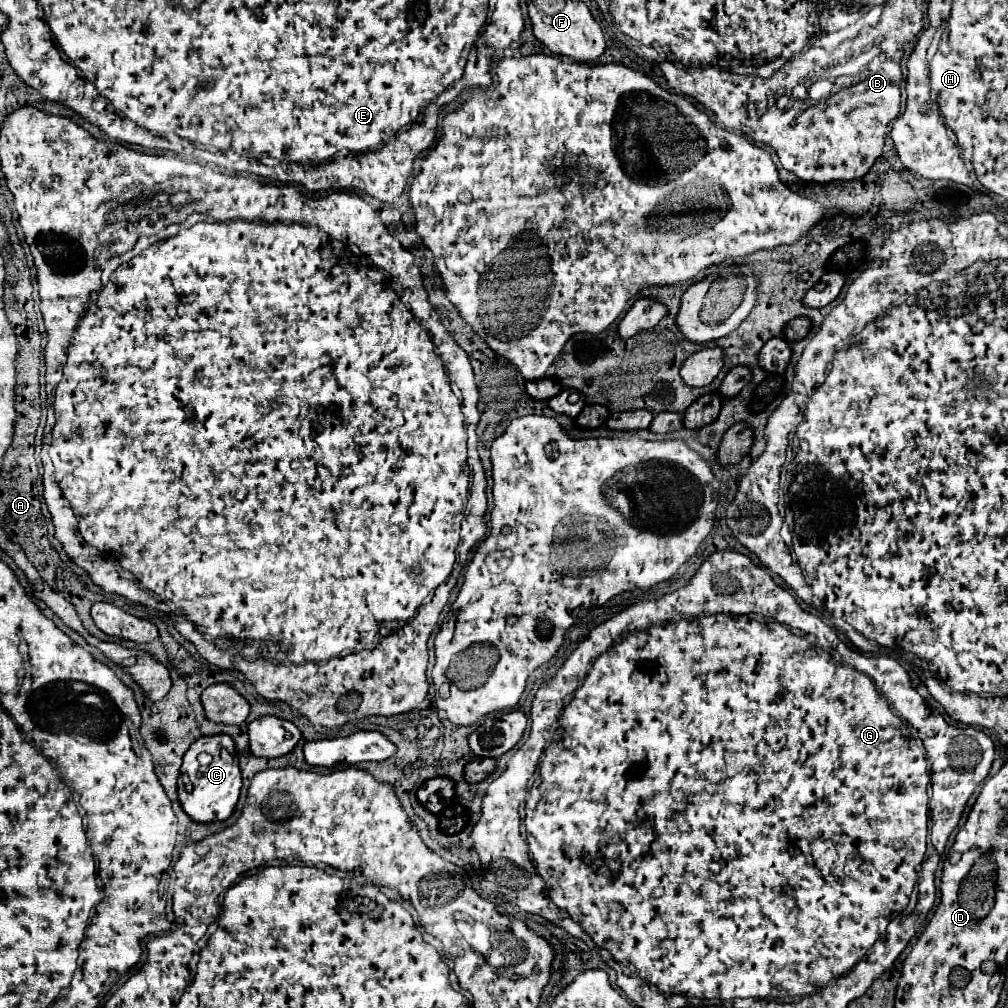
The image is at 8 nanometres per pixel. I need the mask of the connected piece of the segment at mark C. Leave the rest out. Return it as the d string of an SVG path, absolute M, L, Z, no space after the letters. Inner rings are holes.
M227 734L203 736L197 742L193 742L193 746L185 752L181 774L187 774L193 782L191 794L187 794L183 786L179 786L179 802L191 820L209 824L223 822L233 814L241 790L241 772L235 754L235 744Z

